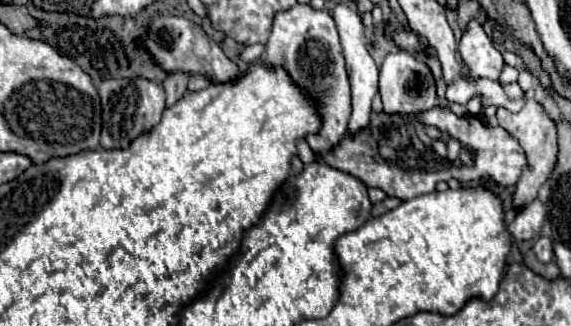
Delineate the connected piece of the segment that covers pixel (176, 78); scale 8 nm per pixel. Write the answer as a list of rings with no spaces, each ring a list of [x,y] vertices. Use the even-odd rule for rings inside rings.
[[[189,72],[167,74],[167,78],[163,80],[163,86],[167,92],[167,106],[173,106],[185,94],[187,82],[189,82]]]

